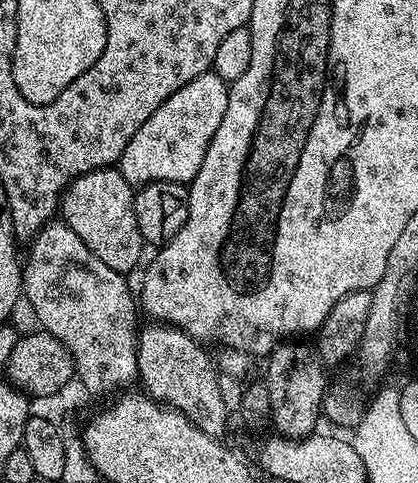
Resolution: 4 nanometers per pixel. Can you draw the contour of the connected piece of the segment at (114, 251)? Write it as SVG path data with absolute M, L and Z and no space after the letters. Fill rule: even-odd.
M116 166L100 167L91 173L83 173L70 183L59 208L60 218L76 233L79 241L83 241L103 265L111 265L111 269L122 273L129 273L140 261L141 250L147 247L135 221L134 194L135 189Z

